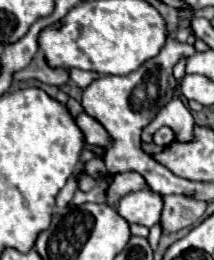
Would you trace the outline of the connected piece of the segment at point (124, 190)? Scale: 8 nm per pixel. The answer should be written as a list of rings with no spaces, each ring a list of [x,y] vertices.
[[[122,172],[118,176],[112,176],[112,182],[106,188],[106,202],[116,208],[122,196],[136,190],[144,190],[144,188],[148,188],[148,184],[138,172]]]

